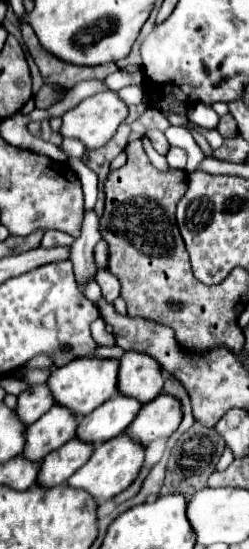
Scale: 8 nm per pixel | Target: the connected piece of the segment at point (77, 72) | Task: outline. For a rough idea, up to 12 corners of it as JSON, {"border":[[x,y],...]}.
{"border":[[20,19],[24,43],[46,85],[72,89],[80,81],[102,81],[116,63],[80,67],[56,59]]}

